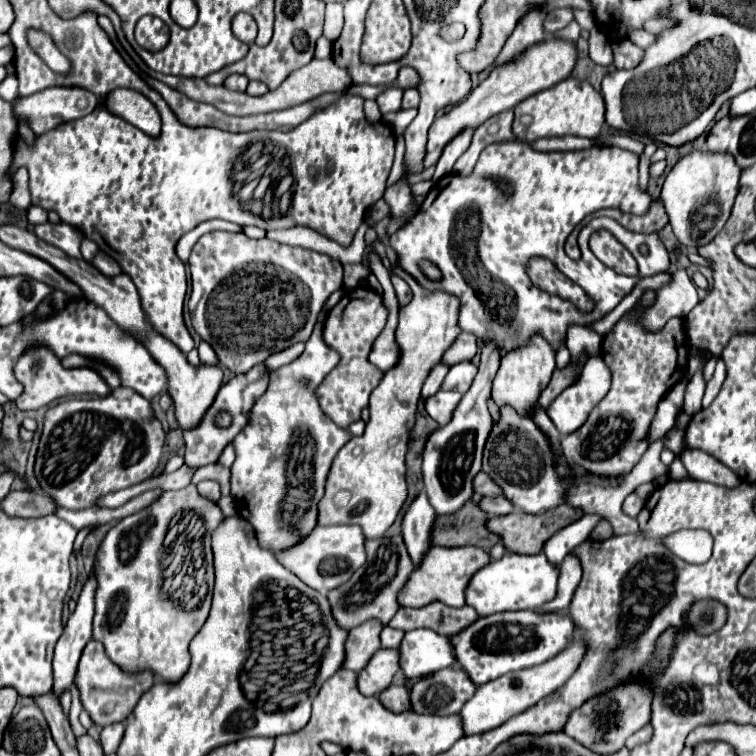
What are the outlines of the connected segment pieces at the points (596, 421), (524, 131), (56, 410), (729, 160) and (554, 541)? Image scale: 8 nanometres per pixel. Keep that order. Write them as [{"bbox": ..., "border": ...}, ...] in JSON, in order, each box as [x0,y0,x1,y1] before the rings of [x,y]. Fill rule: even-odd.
[{"bbox":[562,314,688,478],"border":[[[626,314],[604,336],[602,356],[612,370],[612,388],[592,410],[586,424],[562,438],[562,450],[574,470],[600,478],[624,478],[648,450],[648,428],[658,402],[684,376],[688,364],[688,336],[680,318],[672,318],[658,334],[642,330]]]},{"bbox":[514,78,604,142],"border":[[[566,78],[548,90],[540,90],[514,108],[514,134],[520,142],[534,142],[546,136],[584,136],[596,138],[604,128],[604,100],[602,94],[586,80]]]},{"bbox":[34,386,166,510],"border":[[[120,386],[112,390],[106,398],[66,400],[48,408],[44,416],[34,474],[36,474],[36,480],[40,482],[40,488],[48,496],[52,496],[62,508],[72,508],[72,510],[88,508],[102,494],[116,492],[148,480],[160,462],[164,440],[166,440],[166,432],[160,420],[154,418],[154,410],[150,402],[130,388]],[[98,472],[104,472],[104,476],[100,482],[94,482],[94,476]]]},{"bbox":[660,150,740,246],"border":[[[692,150],[672,166],[660,196],[680,246],[702,246],[724,228],[738,194],[738,178],[740,166],[728,152]]]},{"bbox":[544,516,600,564],"border":[[[582,516],[576,522],[572,522],[570,526],[556,532],[556,536],[552,536],[544,544],[544,554],[548,554],[548,560],[552,560],[554,564],[562,564],[562,560],[566,558],[566,554],[572,548],[576,548],[578,544],[582,544],[584,540],[590,538],[590,532],[598,524],[598,520],[600,520],[600,516]]]}]

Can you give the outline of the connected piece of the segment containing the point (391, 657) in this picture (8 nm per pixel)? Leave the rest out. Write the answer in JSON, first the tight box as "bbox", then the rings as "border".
{"bbox":[358,648,400,696],"border":[[[380,648],[358,674],[358,690],[364,696],[376,696],[380,690],[386,690],[392,684],[392,676],[396,676],[400,670],[398,660],[398,650]]]}

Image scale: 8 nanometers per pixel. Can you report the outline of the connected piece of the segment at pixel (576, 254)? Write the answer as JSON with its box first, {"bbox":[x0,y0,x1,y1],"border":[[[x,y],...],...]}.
{"bbox":[566,224,582,260],"border":[[[580,224],[578,228],[574,228],[574,232],[572,232],[572,234],[568,236],[568,240],[566,240],[566,254],[568,254],[572,260],[578,260],[578,258],[580,258],[580,248],[578,248],[578,242],[576,242],[580,228],[582,228],[582,224]]]}

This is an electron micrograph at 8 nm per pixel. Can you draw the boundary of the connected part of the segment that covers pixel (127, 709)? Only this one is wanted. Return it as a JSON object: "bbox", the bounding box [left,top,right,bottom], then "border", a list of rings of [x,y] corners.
{"bbox":[76,640,154,726],"border":[[[90,640],[80,656],[78,670],[76,670],[76,688],[80,692],[80,702],[84,710],[90,714],[92,722],[98,726],[110,726],[114,722],[124,722],[116,718],[128,718],[128,714],[134,710],[138,698],[148,692],[154,684],[152,672],[142,672],[140,676],[130,676],[122,672],[104,652],[104,646],[96,640]]]}

